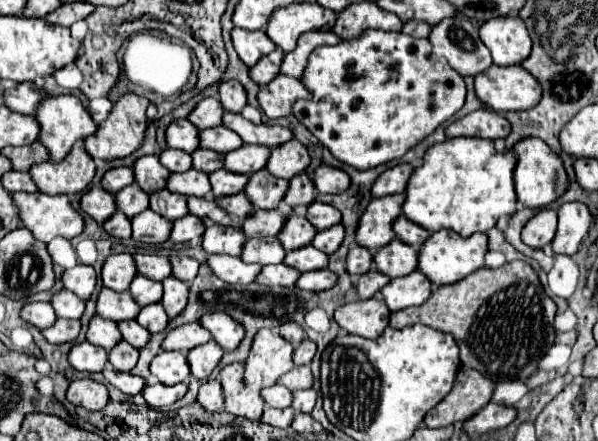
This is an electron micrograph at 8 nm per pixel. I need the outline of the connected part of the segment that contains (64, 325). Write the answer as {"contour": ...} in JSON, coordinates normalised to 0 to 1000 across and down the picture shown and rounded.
{"contour":[[[97,719],[97,728],[90,728],[90,737],[84,737],[84,741],[77,741],[70,751],[70,760],[80,778],[120,778],[127,769],[130,751],[134,751],[130,723],[100,723]]]}

